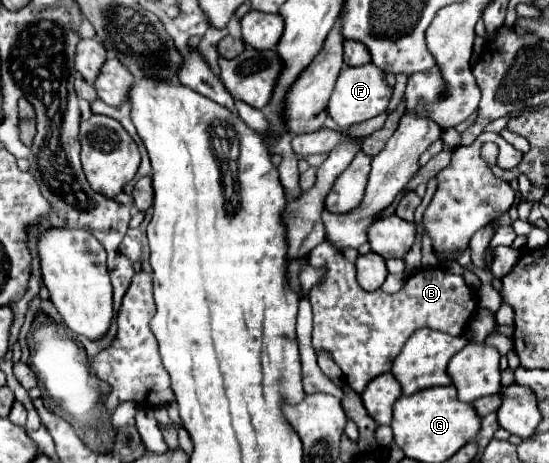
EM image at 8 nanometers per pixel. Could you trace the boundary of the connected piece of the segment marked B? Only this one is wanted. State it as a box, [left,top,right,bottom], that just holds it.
[309,241,475,393]

